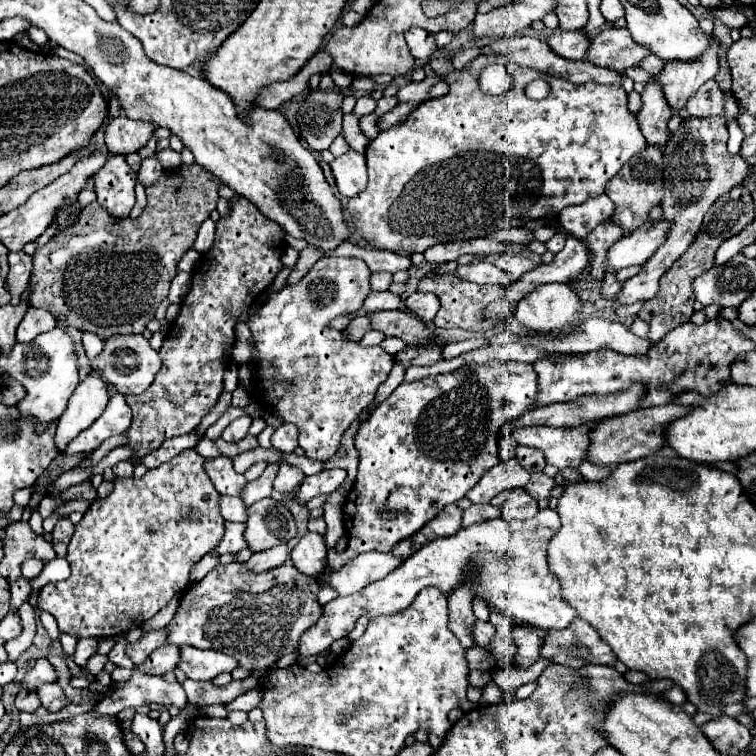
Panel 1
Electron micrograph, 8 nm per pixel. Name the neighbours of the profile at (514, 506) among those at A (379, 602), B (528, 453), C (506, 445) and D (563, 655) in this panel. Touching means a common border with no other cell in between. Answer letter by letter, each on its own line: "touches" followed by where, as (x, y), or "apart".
A: touches (520, 519)
B: apart
C: apart
D: apart

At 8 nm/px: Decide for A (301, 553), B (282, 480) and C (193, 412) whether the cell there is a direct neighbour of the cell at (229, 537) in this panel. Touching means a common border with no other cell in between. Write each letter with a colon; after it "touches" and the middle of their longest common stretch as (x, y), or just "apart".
A: apart
B: apart
C: apart

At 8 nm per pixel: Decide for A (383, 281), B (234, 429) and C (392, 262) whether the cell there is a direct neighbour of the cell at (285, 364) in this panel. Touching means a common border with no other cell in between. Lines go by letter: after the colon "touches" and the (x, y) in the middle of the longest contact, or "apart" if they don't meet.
A: touches (369, 282)
B: apart
C: touches (354, 257)

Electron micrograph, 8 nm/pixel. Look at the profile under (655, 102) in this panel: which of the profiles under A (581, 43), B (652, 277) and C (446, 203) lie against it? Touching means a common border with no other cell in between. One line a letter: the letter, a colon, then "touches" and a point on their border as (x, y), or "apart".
A: apart
B: touches (668, 142)
C: touches (640, 130)

